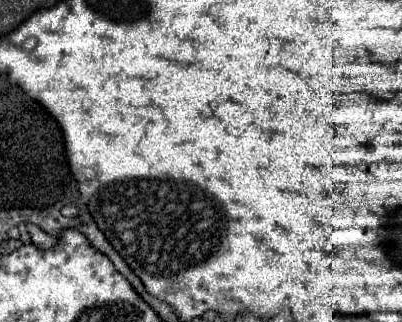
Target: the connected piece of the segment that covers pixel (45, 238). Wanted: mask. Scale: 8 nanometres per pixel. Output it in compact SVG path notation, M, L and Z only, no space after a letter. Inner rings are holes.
M27 224L27 229L31 238L33 238L33 244L35 244L37 248L41 248L41 250L49 250L49 248L57 246L57 242L59 242L59 238L57 238L57 236L51 236L51 234L43 232L39 226Z

